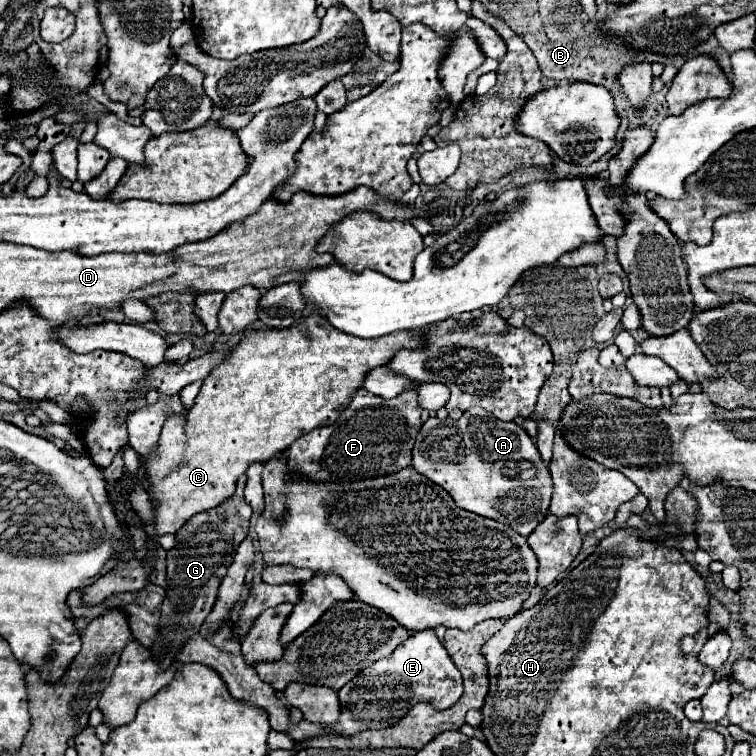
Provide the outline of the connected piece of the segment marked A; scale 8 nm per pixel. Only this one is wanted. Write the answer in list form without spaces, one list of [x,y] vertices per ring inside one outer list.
[[[480,407],[464,411],[458,421],[430,417],[416,435],[412,467],[446,489],[458,507],[500,521],[524,537],[548,515],[552,479],[534,441],[514,421],[500,421]]]

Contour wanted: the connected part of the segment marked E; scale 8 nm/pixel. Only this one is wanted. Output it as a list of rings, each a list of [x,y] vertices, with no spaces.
[[[432,629],[414,633],[404,645],[398,645],[390,657],[378,659],[352,683],[340,689],[340,719],[336,725],[324,725],[338,735],[356,735],[366,729],[386,729],[396,725],[418,701],[432,701],[436,709],[454,705],[462,695],[462,675],[448,657],[444,645]]]

